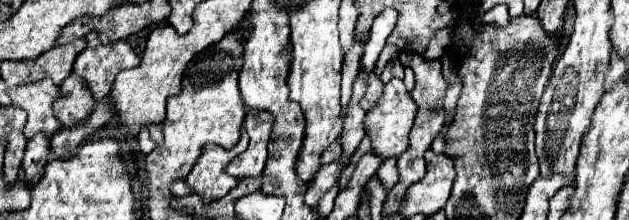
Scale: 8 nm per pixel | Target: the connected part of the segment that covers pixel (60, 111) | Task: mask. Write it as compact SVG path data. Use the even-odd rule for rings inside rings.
M76 74L68 76L68 80L60 86L60 92L62 100L56 100L54 112L64 128L72 128L92 114L96 102L92 100L92 96L88 96L88 92L84 92L84 88L80 88L80 80L76 80Z

